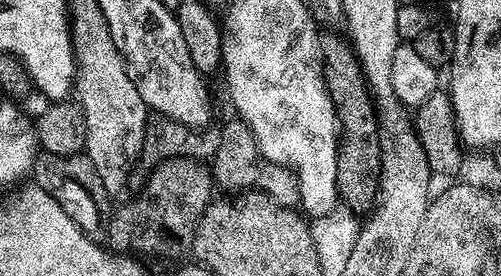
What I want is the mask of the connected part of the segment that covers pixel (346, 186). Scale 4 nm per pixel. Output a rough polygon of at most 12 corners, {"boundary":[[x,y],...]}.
{"boundary":[[323,37],[324,81],[340,119],[338,194],[371,213],[380,121],[364,69]]}

